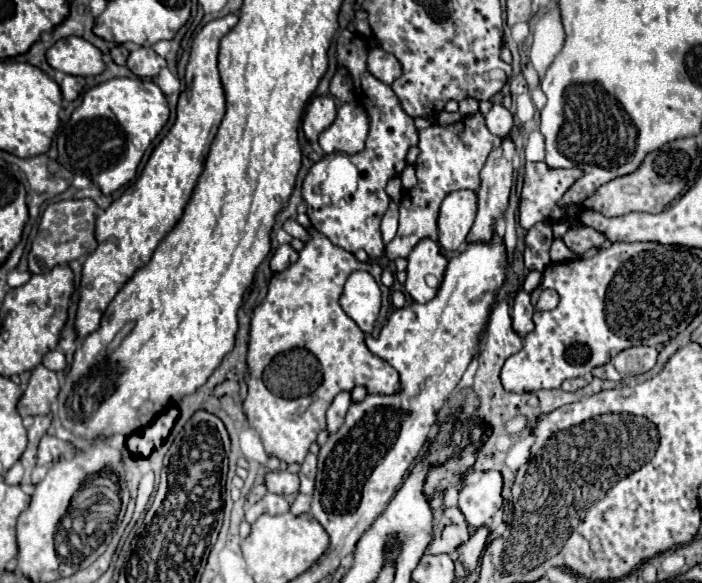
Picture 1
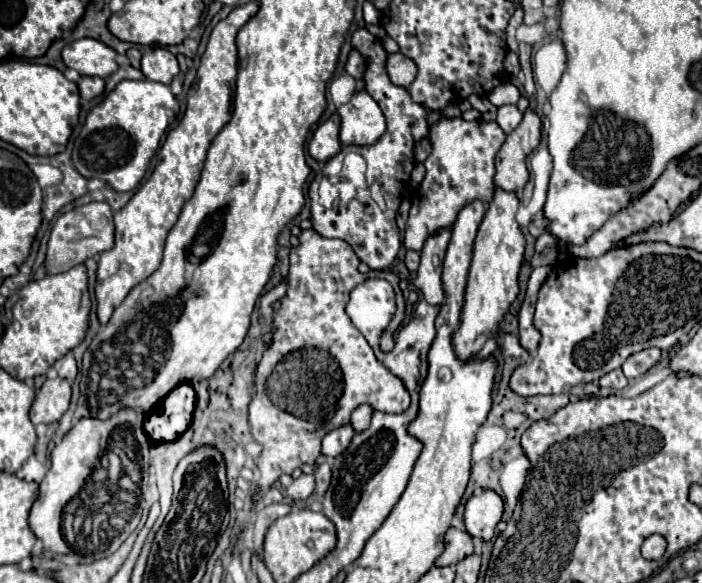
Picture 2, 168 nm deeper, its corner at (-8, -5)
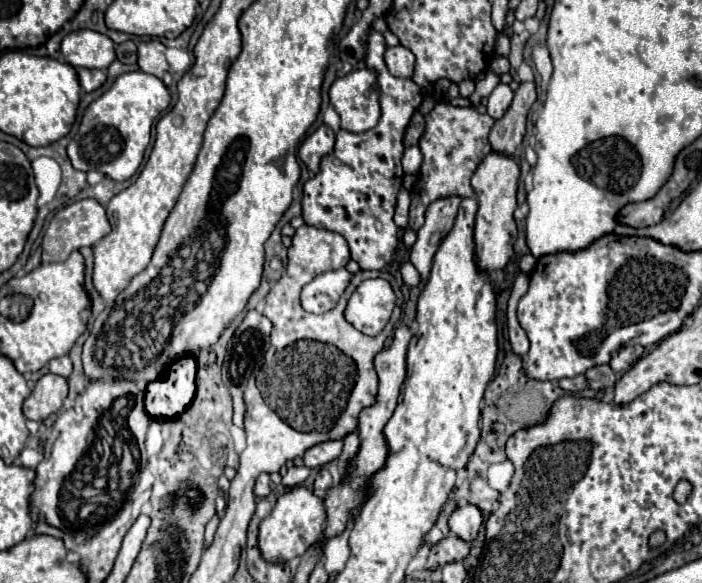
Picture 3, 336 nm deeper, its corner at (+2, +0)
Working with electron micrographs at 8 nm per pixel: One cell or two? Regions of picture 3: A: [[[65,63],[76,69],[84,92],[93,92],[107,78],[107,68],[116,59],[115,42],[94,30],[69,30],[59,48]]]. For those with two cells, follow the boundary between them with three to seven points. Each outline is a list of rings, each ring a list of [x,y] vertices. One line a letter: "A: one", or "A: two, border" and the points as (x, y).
A: two, border (76, 69), (81, 66), (102, 69), (105, 72)

